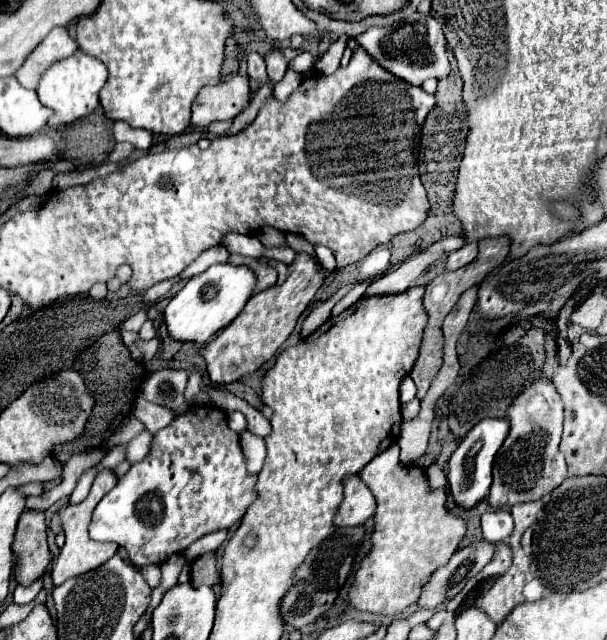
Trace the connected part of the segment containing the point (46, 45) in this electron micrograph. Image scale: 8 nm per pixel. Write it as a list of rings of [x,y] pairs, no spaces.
[[[66,28],[52,30],[52,32],[34,48],[34,52],[26,58],[24,66],[16,72],[18,82],[20,82],[24,88],[36,90],[36,88],[38,88],[38,82],[40,82],[40,76],[42,76],[52,64],[60,62],[62,58],[72,56],[76,50],[78,50],[78,44],[70,38],[70,34],[68,34]]]

